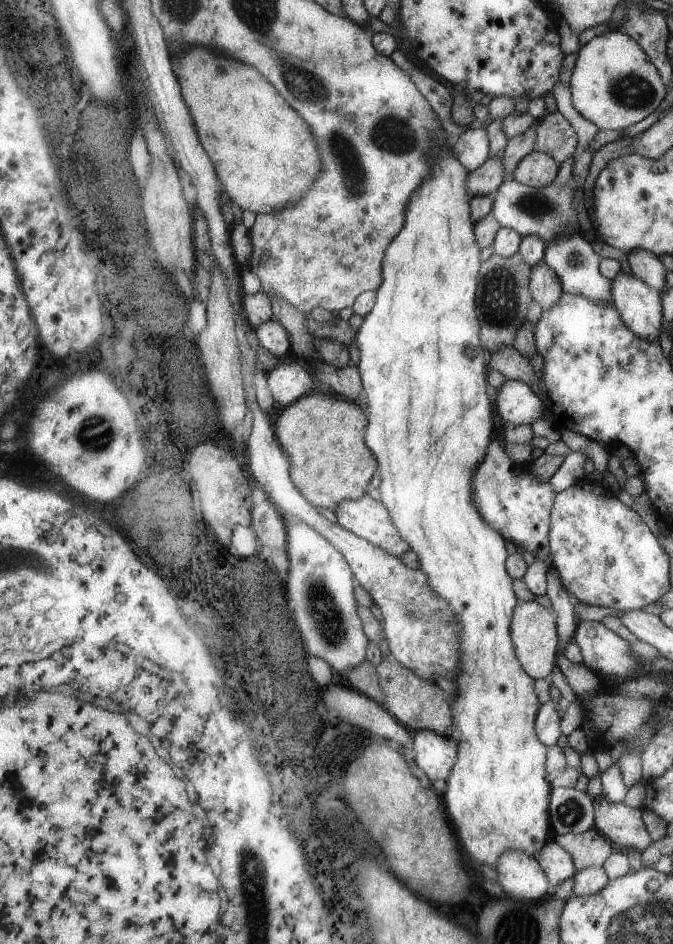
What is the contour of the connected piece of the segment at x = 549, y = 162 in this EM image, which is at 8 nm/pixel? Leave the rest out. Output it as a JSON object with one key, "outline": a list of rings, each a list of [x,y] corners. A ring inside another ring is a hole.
{"outline":[[[533,150],[516,166],[510,178],[531,188],[543,188],[553,183],[559,167],[549,153]]]}

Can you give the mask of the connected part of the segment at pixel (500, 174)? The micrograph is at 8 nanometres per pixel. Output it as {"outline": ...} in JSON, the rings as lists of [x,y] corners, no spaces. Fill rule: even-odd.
{"outline":[[[493,154],[477,170],[469,172],[469,194],[474,196],[486,196],[497,192],[498,188],[508,179],[502,164],[502,154]]]}

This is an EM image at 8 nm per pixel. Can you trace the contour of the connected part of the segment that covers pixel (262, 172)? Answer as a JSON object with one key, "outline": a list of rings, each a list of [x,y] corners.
{"outline":[[[202,46],[190,48],[176,58],[174,72],[182,88],[182,98],[190,106],[200,144],[213,162],[216,176],[232,203],[242,211],[271,214],[278,206],[295,203],[304,196],[320,172],[320,154],[308,124],[288,106],[261,72]]]}

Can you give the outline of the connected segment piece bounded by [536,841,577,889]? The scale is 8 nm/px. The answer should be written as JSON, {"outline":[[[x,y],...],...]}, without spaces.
{"outline":[[[551,841],[538,852],[537,862],[545,872],[552,889],[577,874],[576,862],[561,845]]]}

